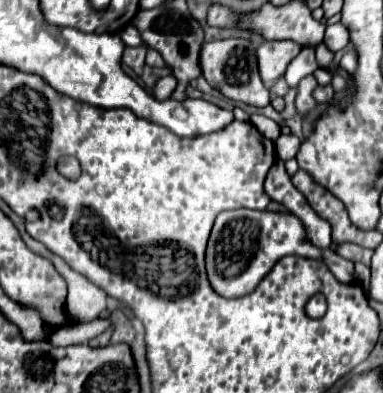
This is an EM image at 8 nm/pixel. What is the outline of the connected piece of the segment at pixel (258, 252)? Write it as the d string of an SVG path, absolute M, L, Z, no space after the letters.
M225 210L217 216L215 226L209 236L209 244L205 250L205 268L207 278L215 294L223 298L239 298L247 292L253 292L257 284L269 274L275 262L287 254L297 256L319 256L327 268L335 274L339 282L351 282L353 278L353 262L341 258L337 252L321 250L309 244L305 236L305 228L293 214L279 214L279 212L259 212L259 210Z

